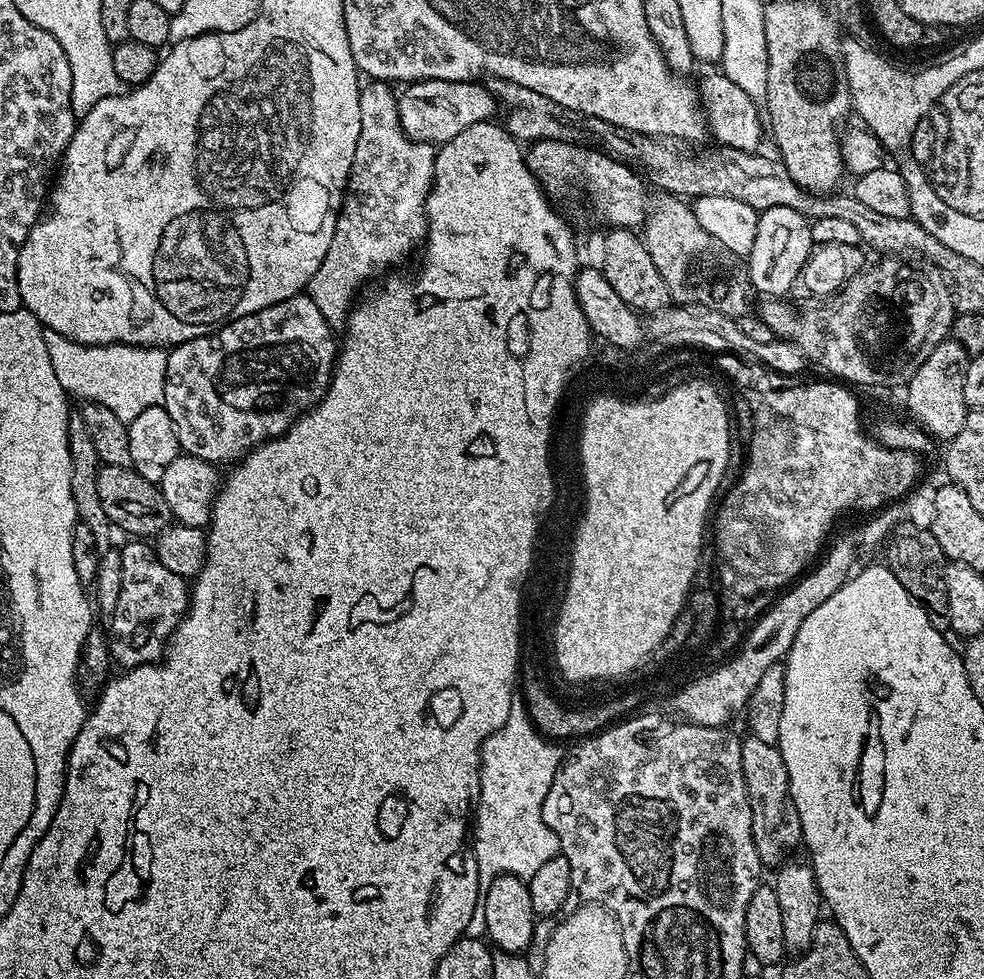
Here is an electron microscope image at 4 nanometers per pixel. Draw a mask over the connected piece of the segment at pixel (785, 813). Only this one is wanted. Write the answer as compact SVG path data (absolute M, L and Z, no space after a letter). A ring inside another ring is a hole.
M753 735L747 739L741 743L740 749L742 774L746 778L746 794L750 802L754 846L760 855L761 865L776 866L785 859L784 848L792 848L801 843L798 810L794 810L794 798L790 798L790 778L786 774L786 762L782 762L780 749Z

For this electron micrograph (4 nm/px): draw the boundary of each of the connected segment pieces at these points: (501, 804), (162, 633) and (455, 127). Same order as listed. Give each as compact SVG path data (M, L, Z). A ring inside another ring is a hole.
M514 706L506 722L494 734L484 739L480 748L480 799L474 805L474 819L470 824L470 851L476 855L481 881L496 876L517 876L527 882L550 858L560 855L560 843L542 818L542 802L554 782L554 770L562 761L562 752L547 736L536 729L523 707Z
M132 538L128 545L120 548L122 558L122 594L120 595L120 607L110 613L112 620L112 636L110 632L110 656L121 665L121 669L137 668L143 664L155 664L165 655L168 641L176 631L180 621L184 619L190 603L190 584L185 577L174 574L157 558L155 551L148 548L147 543Z
M418 80L409 83L405 87L408 89L399 93L396 102L402 130L412 140L439 146L462 134L466 126L491 121L498 109L498 101L491 87L483 88L480 84L483 83L471 80Z

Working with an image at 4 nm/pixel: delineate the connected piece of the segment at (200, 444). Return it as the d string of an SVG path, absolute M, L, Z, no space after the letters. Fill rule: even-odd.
M301 294L286 298L286 302L266 306L254 314L246 314L228 324L222 324L216 331L208 332L205 336L175 345L168 352L162 406L170 414L170 422L174 422L174 434L180 443L181 453L202 458L207 464L223 466L227 460L239 461L241 457L251 452L259 444L264 444L268 440L274 439L275 436L282 435L286 429L295 424L301 414L307 412L312 405L319 404L320 399L328 392L328 383L332 381L332 370L338 355L338 344L337 341L332 341L332 335L334 335L334 329L326 318L322 318L322 310L318 310L318 306L314 306L314 302L307 294Z

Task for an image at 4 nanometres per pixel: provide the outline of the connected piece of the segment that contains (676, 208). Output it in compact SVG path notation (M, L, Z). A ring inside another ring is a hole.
M671 194L649 195L642 239L654 266L658 266L658 274L662 274L662 282L666 282L669 297L677 305L699 306L735 318L753 311L754 289L745 261L698 226L687 199Z

